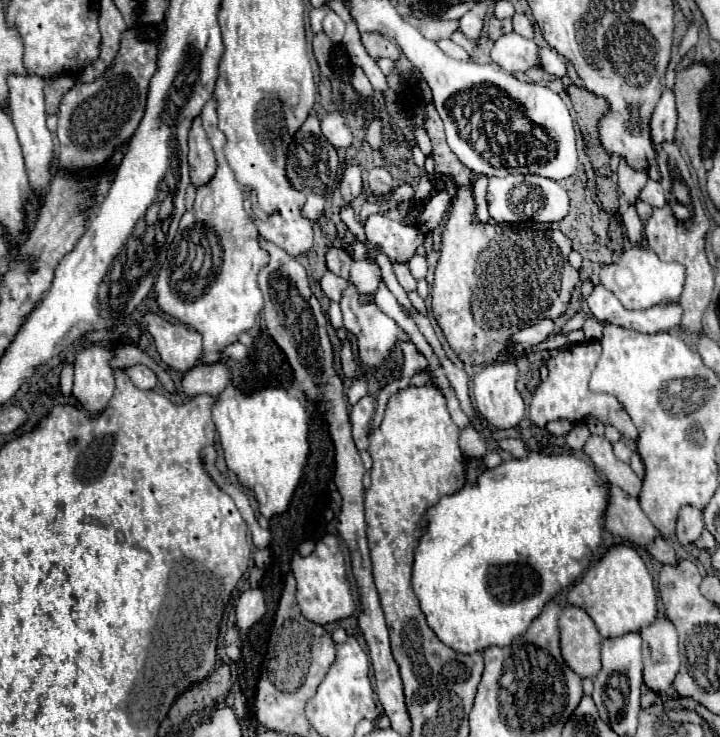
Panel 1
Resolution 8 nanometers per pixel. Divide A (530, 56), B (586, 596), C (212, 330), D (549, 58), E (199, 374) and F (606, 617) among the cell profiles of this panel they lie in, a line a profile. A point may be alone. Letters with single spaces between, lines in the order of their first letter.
A
B F
C
D
E

